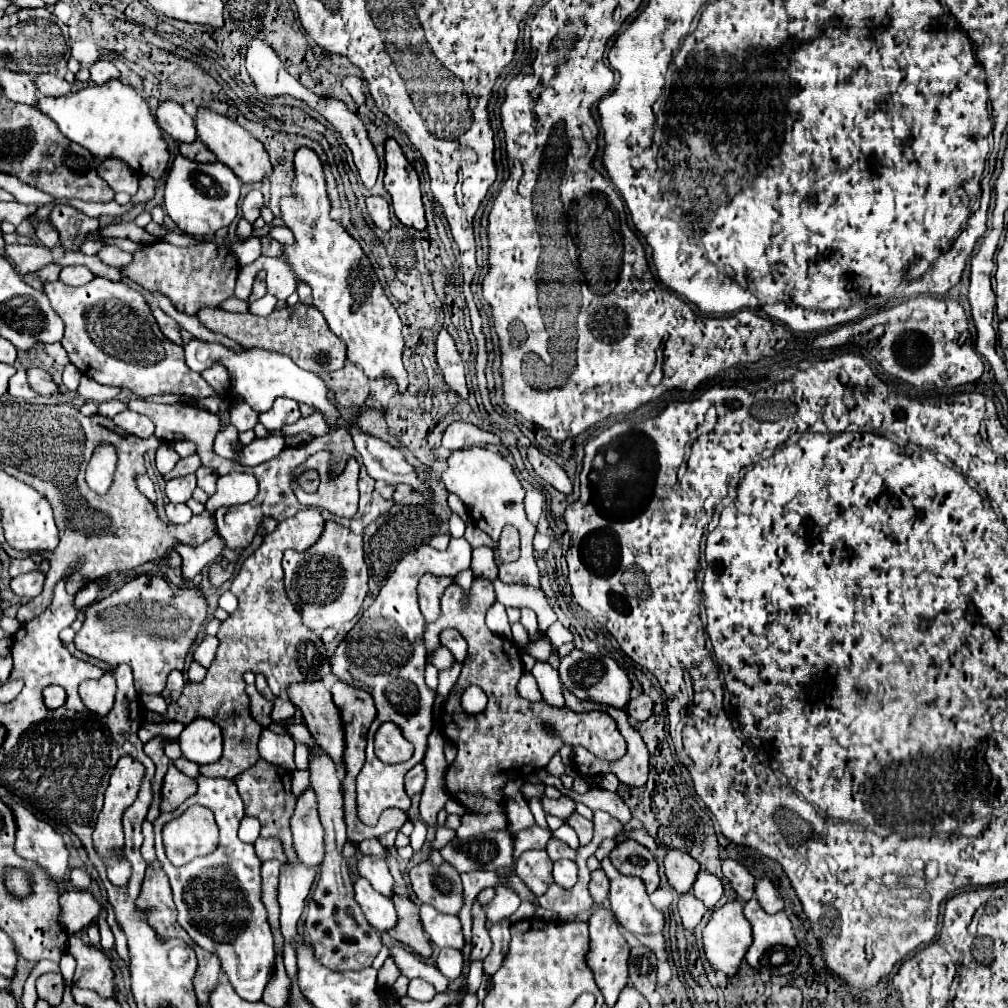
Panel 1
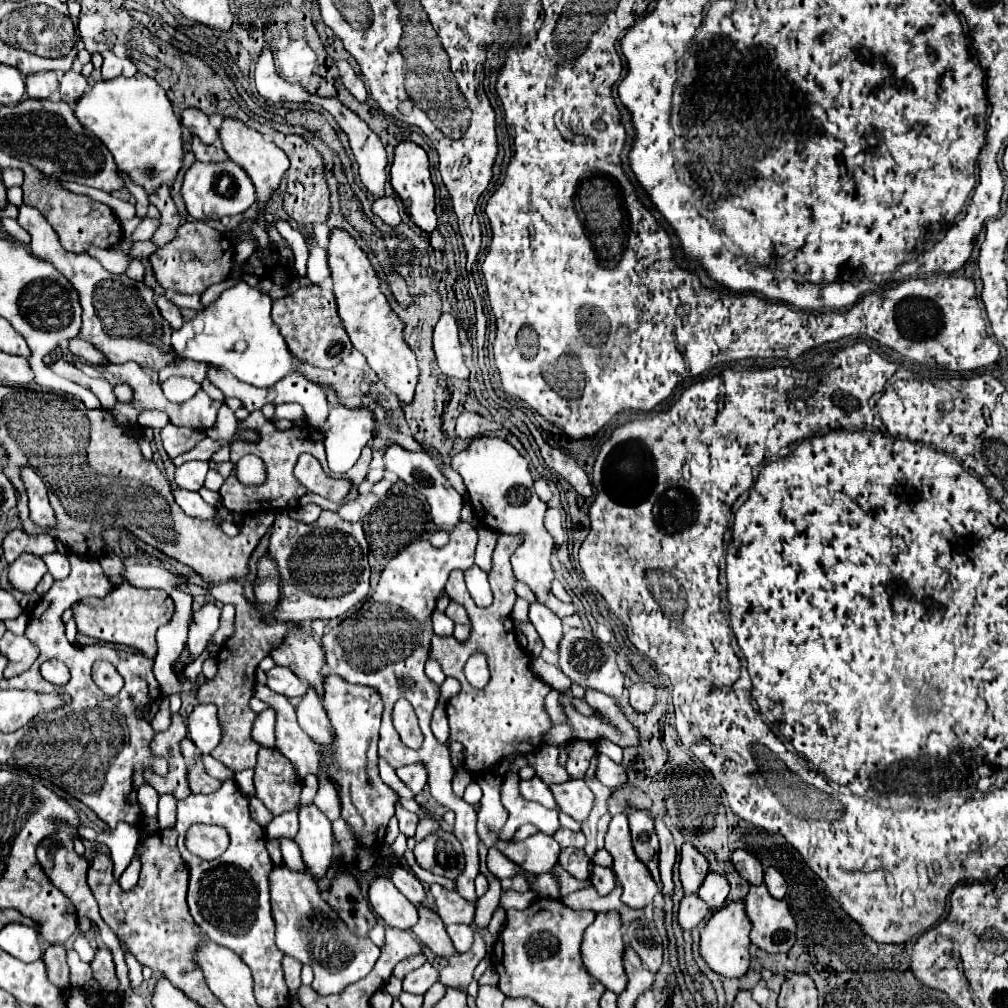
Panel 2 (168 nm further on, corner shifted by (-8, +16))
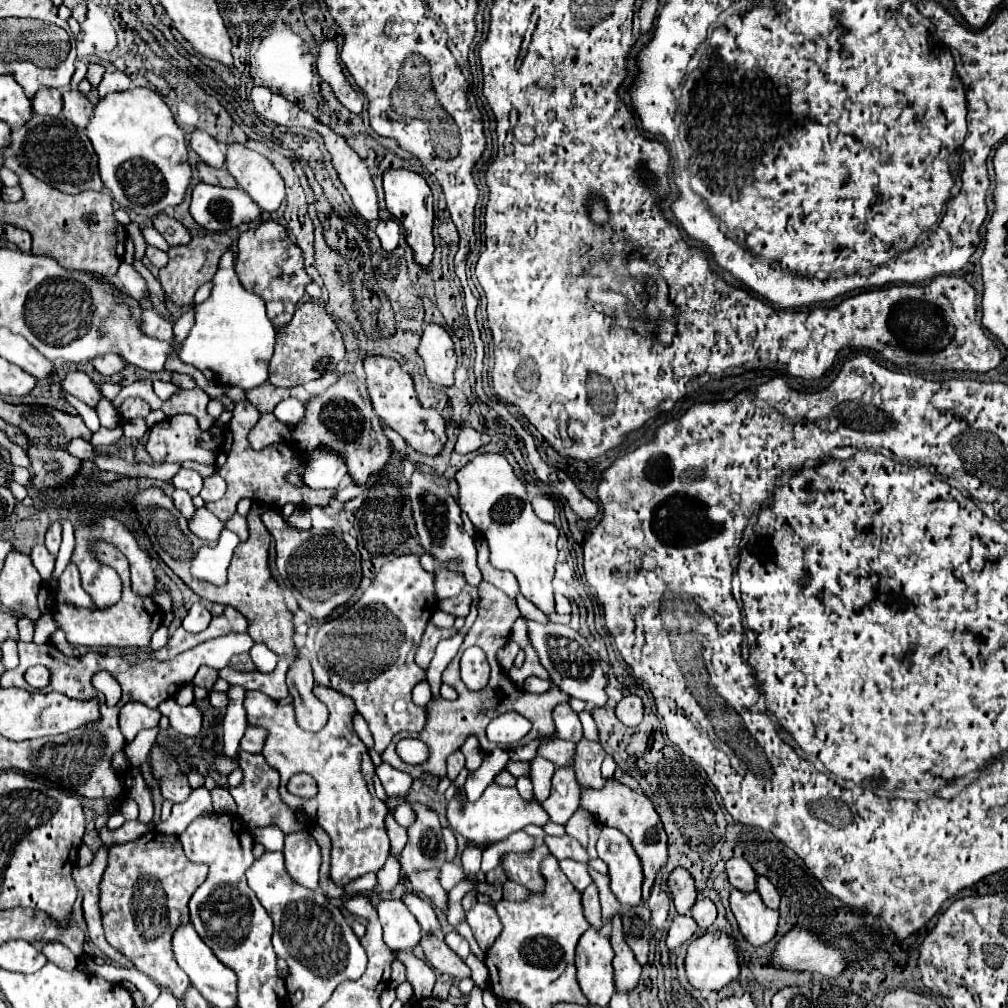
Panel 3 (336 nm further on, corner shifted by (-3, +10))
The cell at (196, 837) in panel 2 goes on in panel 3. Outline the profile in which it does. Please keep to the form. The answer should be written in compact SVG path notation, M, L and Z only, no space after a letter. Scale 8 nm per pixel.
M149 832L125 844L113 844L109 866L101 880L101 912L107 942L125 954L137 970L153 978L161 988L171 990L177 998L191 986L185 972L177 966L171 950L173 932L189 922L187 902L193 888L207 878L208 866L185 858L177 836Z

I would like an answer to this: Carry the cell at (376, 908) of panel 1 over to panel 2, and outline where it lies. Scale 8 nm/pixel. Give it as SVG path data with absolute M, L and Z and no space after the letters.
M374 876L368 888L370 904L374 912L388 924L400 930L412 928L418 920L416 906L408 902L394 884L390 884L388 876Z

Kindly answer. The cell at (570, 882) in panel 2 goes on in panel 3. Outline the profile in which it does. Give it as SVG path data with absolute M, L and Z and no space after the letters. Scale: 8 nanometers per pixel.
M537 844L531 852L509 852L503 858L503 868L509 880L517 882L532 892L541 892L545 880L539 874L539 864L549 850L545 844Z

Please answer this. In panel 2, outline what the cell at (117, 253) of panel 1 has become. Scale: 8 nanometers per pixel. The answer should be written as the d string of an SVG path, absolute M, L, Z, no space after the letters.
M146 240L146 242L134 242L130 256L134 256L136 260L146 260L154 250L156 250L156 246L150 240Z

